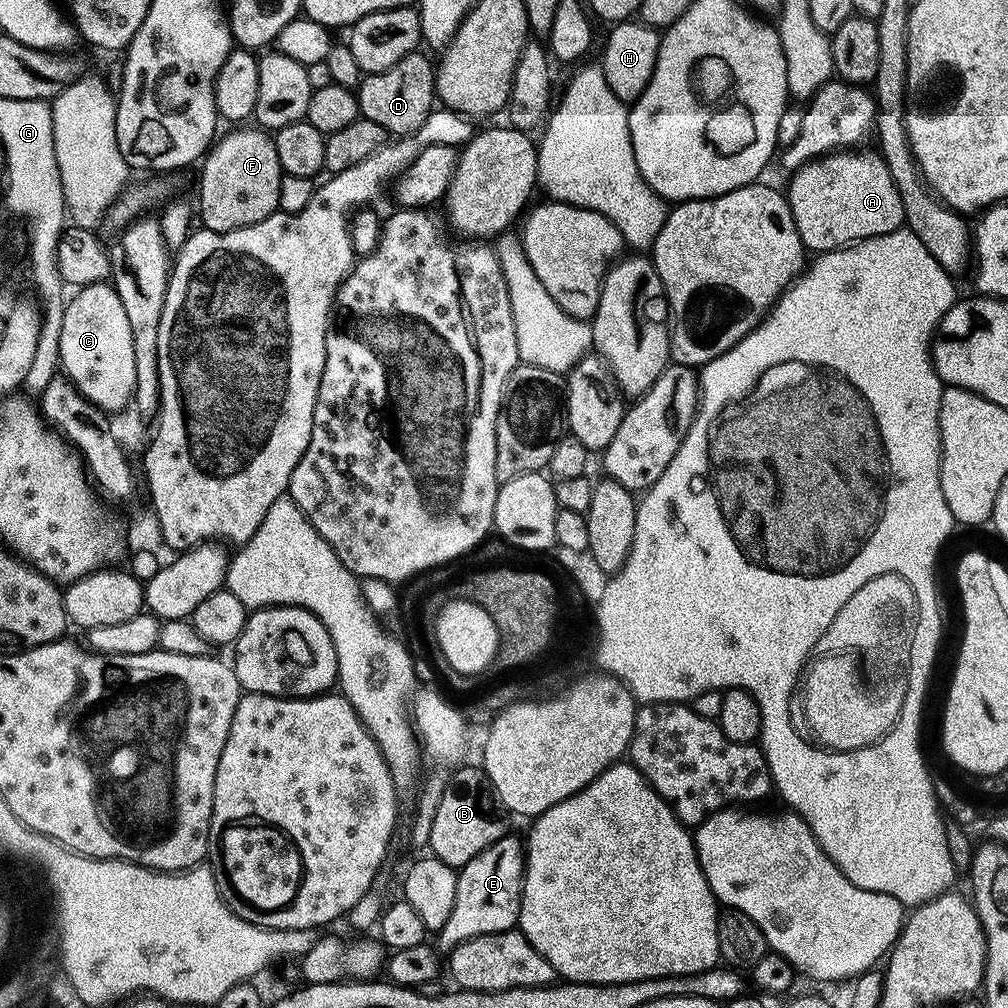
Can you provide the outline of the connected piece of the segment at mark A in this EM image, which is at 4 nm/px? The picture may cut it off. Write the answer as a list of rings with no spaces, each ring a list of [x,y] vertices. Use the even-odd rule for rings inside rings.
[[[864,151],[829,152],[827,156],[819,156],[817,160],[811,160],[809,164],[803,164],[791,173],[789,180],[792,181],[786,187],[788,205],[794,214],[798,234],[809,253],[835,252],[838,248],[847,248],[866,238],[890,234],[905,227],[902,198],[898,194],[894,178],[890,178],[887,162],[880,157],[879,151]]]

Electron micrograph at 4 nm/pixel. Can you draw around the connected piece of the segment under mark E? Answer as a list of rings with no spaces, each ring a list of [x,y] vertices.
[[[515,835],[503,836],[494,846],[482,850],[466,866],[459,869],[454,894],[454,910],[446,926],[438,934],[439,947],[445,950],[457,948],[464,940],[482,934],[506,932],[517,927],[520,919],[520,895],[524,885],[524,850],[525,845],[514,838]]]

